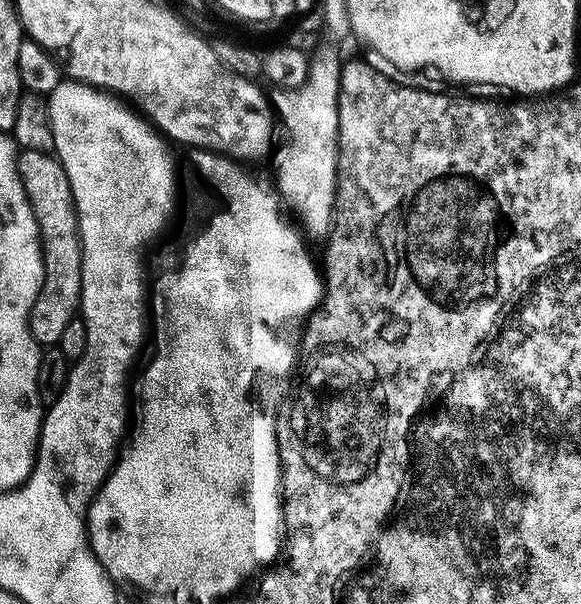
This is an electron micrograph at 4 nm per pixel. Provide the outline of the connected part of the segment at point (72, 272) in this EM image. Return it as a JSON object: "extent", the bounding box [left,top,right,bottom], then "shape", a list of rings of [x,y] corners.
{"extent":[16,150,82,346],"shape":[[[23,150],[16,157],[16,169],[20,171],[24,193],[28,195],[40,231],[40,252],[44,255],[44,281],[28,315],[28,329],[37,344],[56,346],[66,331],[66,325],[77,319],[80,311],[82,250],[74,194],[70,190],[70,178],[66,178],[66,170],[53,153]]]}

